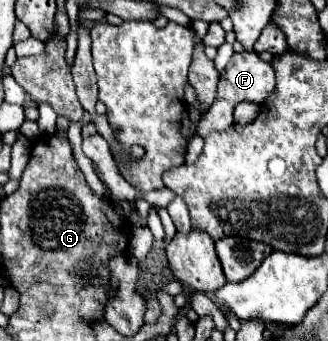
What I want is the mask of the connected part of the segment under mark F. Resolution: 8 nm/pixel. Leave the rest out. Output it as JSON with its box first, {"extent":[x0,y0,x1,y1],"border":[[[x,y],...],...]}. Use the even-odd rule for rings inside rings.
{"extent":[196,53,274,137],"border":[[[234,53],[234,57],[230,59],[230,63],[226,65],[226,69],[220,73],[218,79],[218,93],[216,93],[216,101],[212,103],[212,107],[206,111],[206,115],[202,115],[202,119],[196,125],[196,135],[206,137],[210,133],[218,133],[224,131],[232,125],[232,111],[238,103],[242,101],[252,101],[252,103],[262,103],[272,91],[274,91],[274,69],[270,63],[262,61],[256,53]]]}

